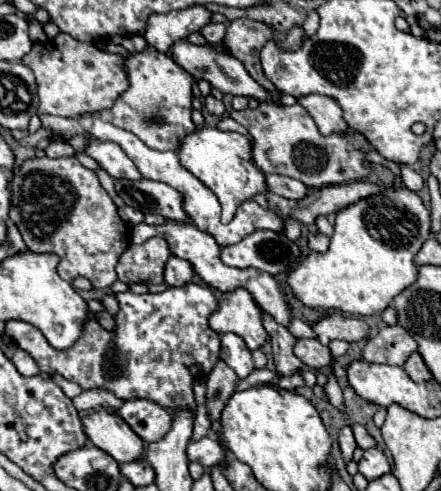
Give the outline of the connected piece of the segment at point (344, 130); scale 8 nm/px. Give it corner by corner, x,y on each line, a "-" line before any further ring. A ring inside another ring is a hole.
302,96
298,102
308,110
312,120
316,122
322,136
330,134
348,134
348,124
342,118
340,106
328,96

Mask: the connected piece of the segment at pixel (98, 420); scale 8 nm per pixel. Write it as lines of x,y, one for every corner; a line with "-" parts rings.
110,408
88,412
80,418
84,434
92,444
106,454
114,456
116,462
130,462
142,458
142,440
132,428

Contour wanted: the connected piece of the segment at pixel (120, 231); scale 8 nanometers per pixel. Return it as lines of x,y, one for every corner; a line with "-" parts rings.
76,156
26,160
12,180
10,220
18,226
28,250
52,252
60,258
60,278
72,282
84,276
96,290
118,280
114,268
130,244
130,228
120,220
116,204
100,186
96,172
84,168

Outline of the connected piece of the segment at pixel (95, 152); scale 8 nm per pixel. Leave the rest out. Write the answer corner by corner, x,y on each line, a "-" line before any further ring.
88,136
88,146
84,148
84,154
94,158
98,166
104,168
112,178
128,178
128,180
142,178
136,164
126,156
126,152
116,142
100,142

